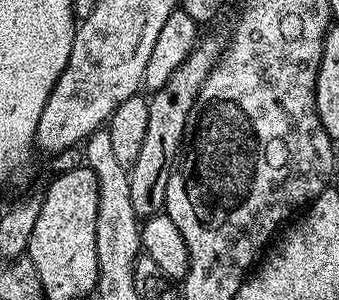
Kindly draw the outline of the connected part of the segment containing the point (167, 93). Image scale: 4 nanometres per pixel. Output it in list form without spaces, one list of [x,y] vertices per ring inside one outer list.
[[[208,33],[205,37],[203,34],[182,63],[182,67],[178,67],[178,71],[174,71],[174,75],[170,75],[170,79],[166,79],[166,83],[162,83],[162,87],[155,89],[147,98],[150,116],[146,123],[146,139],[142,142],[138,159],[134,159],[128,169],[130,203],[134,203],[134,211],[141,219],[153,217],[164,208],[166,183],[170,183],[170,171],[176,166],[176,159],[180,155],[190,111],[198,99],[198,91],[202,91],[210,71],[224,54],[225,44],[225,34]]]

